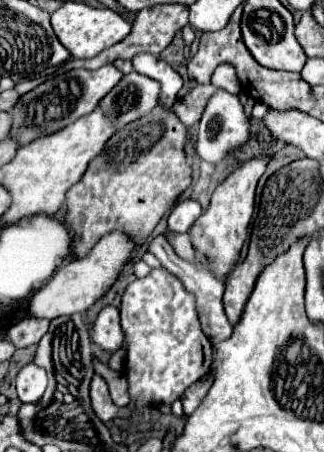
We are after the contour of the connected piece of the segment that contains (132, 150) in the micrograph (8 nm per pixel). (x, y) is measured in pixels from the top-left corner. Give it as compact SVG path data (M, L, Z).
M156 106L148 116L130 122L108 140L104 154L92 162L84 178L66 194L66 222L72 226L76 236L72 244L76 258L88 254L94 248L94 244L112 230L122 230L136 236L138 246L150 236L160 218L176 204L178 196L192 184L192 166L186 160L186 140L188 128L172 110L164 106Z

